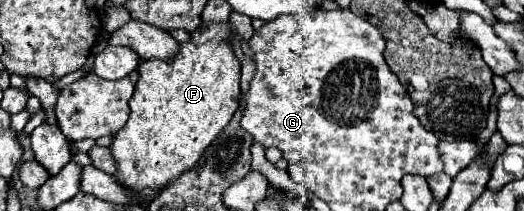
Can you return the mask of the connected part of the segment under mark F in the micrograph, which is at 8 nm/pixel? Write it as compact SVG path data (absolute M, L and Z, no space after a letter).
M225 21L225 23L213 23L213 25L207 23L203 29L195 29L195 31L191 33L191 39L189 39L187 43L181 43L181 45L179 45L179 51L177 51L171 59L147 59L147 61L143 61L143 63L139 65L139 69L137 69L137 71L139 71L139 81L137 81L137 85L135 85L133 97L129 99L131 115L129 115L125 127L117 131L117 135L115 135L115 139L113 139L113 145L109 147L111 153L113 153L113 157L115 157L115 161L117 161L117 175L115 175L115 179L121 181L125 187L133 187L131 191L141 191L141 189L145 189L145 187L149 187L149 189L163 189L163 187L167 187L169 183L173 183L175 177L181 175L185 169L195 167L197 161L199 161L199 157L201 157L201 153L207 149L207 145L223 131L223 127L225 127L225 125L231 121L231 117L235 115L235 111L237 111L237 107L239 107L237 101L239 101L241 63L239 63L239 59L231 53L231 49L227 47L227 37L231 37L229 21Z

